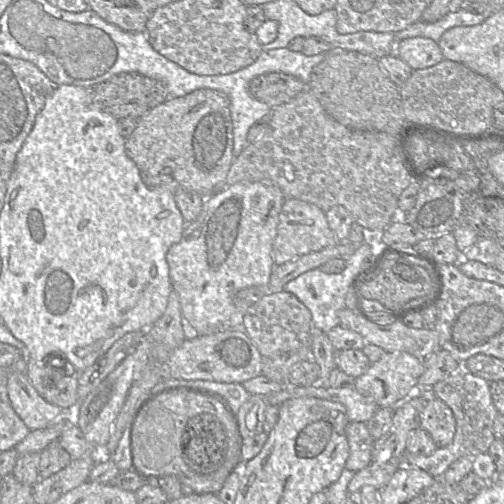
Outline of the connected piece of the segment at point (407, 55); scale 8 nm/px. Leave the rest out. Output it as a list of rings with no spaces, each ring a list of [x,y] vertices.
[[[414,37],[394,44],[394,54],[411,69],[420,70],[435,66],[445,58],[439,44],[430,38]]]

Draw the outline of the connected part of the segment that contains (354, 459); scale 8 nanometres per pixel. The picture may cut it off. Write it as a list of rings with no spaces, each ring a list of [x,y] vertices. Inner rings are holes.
[[[350,422],[345,429],[349,457],[345,468],[356,473],[369,465],[375,440],[371,437],[366,423]]]

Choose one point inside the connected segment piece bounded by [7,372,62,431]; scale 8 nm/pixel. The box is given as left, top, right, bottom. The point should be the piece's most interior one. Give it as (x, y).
(37, 413)

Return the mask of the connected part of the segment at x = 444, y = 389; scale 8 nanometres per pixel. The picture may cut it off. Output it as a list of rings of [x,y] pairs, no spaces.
[[[461,369],[448,378],[437,382],[430,388],[432,396],[443,401],[453,412],[456,430],[452,442],[445,447],[438,447],[430,456],[413,455],[405,452],[400,468],[419,468],[434,478],[441,478],[447,468],[456,460],[487,453],[495,440],[493,423],[499,414],[495,408],[490,390],[490,383],[472,373]]]

